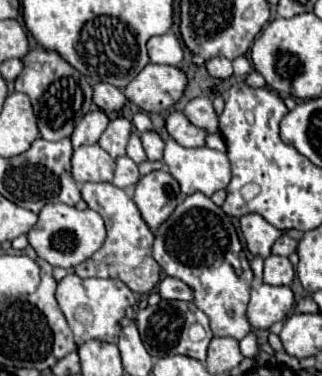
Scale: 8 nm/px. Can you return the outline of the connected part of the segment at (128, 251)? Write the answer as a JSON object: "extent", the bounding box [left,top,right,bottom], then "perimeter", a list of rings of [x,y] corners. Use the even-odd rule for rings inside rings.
{"extent":[75,182,161,294],"perimeter":[[[87,182],[81,186],[81,196],[87,202],[87,206],[95,210],[97,214],[101,214],[101,218],[105,220],[107,238],[103,246],[89,260],[75,266],[75,274],[79,278],[93,278],[93,276],[95,278],[119,278],[137,294],[149,294],[151,290],[155,290],[161,280],[159,278],[161,268],[151,256],[155,238],[149,226],[145,224],[145,220],[141,218],[141,212],[135,206],[133,198],[125,190],[109,182],[99,182],[99,184]]]}

